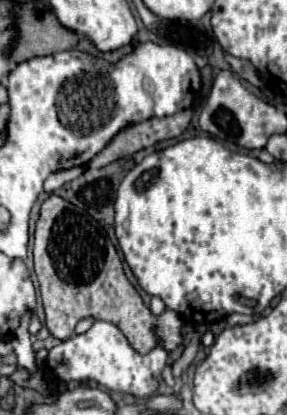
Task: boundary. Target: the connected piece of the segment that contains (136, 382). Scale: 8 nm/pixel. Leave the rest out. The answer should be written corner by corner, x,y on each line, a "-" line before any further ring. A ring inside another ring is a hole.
95,320
95,324
85,332
77,334
55,348
49,350
47,366
53,370
53,376
61,382
97,382
109,392
125,392
135,398
151,398
155,396
161,380
161,372
167,362
167,352
157,346
147,354
135,352
123,332
103,320

